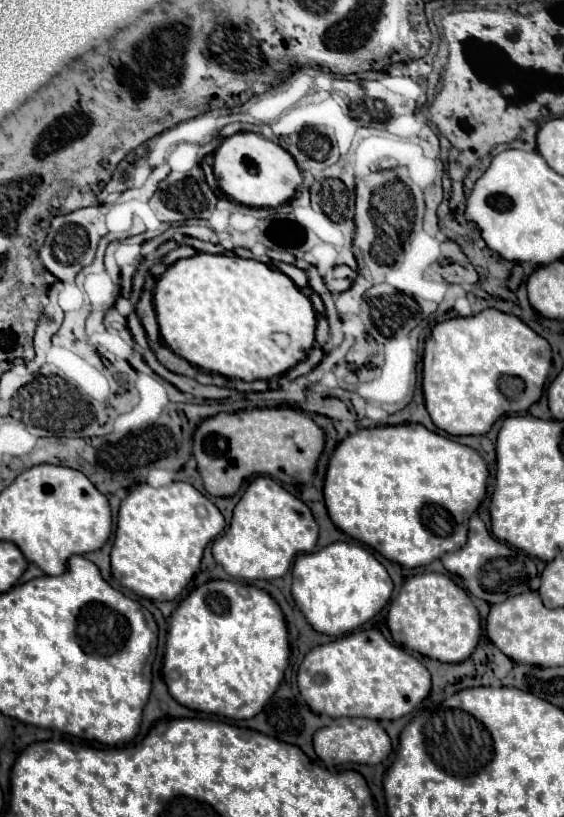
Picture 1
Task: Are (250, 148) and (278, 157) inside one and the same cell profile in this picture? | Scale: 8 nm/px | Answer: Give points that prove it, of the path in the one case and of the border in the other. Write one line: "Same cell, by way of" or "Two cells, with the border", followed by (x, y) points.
Same cell, by way of (264, 152)

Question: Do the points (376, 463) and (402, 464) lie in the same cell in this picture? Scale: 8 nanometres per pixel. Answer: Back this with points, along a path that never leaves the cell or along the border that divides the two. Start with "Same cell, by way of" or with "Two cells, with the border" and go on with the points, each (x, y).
Same cell, by way of (392, 471)

